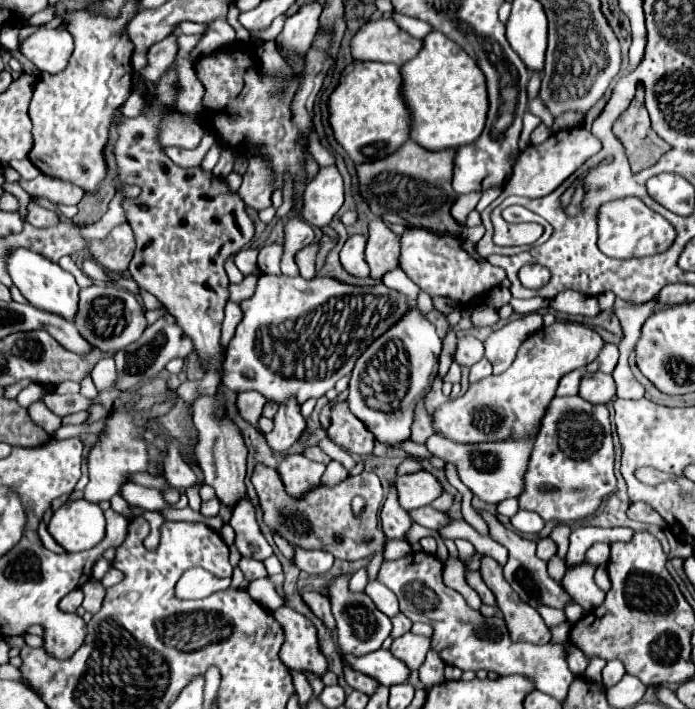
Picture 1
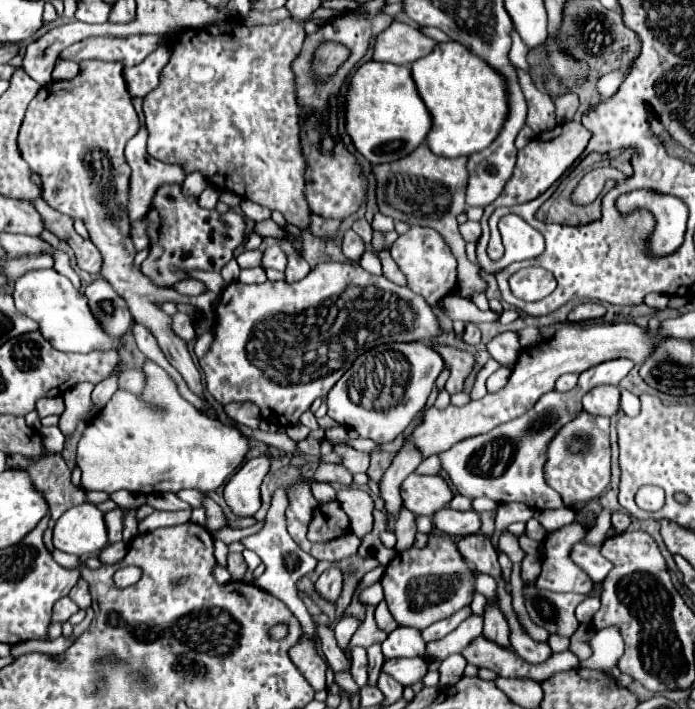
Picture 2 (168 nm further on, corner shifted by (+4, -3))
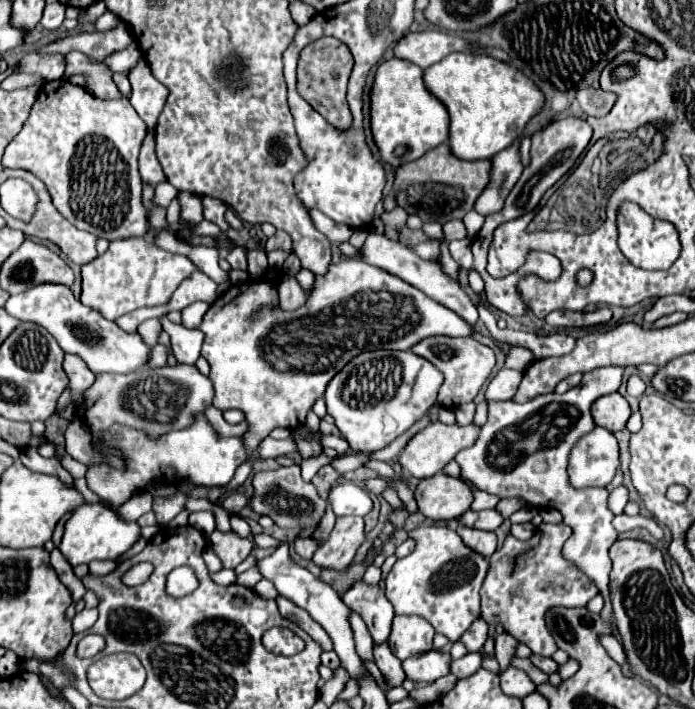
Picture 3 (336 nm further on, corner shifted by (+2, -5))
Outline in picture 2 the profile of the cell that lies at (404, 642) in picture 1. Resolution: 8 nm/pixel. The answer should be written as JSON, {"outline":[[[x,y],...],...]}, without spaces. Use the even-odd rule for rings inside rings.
{"outline":[[[397,627],[381,643],[385,659],[425,657],[425,641],[421,639],[419,629]]]}

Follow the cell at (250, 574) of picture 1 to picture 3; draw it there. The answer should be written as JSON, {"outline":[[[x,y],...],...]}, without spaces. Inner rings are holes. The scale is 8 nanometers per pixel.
{"outline":[[[215,531],[209,537],[209,543],[227,569],[235,569],[253,549],[253,543],[249,539],[241,539],[235,531]]]}

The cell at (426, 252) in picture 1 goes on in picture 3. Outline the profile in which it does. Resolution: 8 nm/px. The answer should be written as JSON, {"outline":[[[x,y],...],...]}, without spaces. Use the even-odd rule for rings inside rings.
{"outline":[[[435,241],[431,243],[431,245],[417,245],[417,247],[413,247],[417,253],[419,253],[419,257],[423,257],[423,259],[439,259],[439,245],[435,245]]]}

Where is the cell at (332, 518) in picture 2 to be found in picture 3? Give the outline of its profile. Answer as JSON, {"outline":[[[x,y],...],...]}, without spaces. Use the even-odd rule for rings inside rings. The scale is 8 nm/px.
{"outline":[[[305,537],[305,539],[295,539],[295,553],[297,553],[299,557],[303,557],[303,559],[311,559],[317,547],[319,547],[319,545],[317,545],[313,539],[309,539],[309,537]]]}

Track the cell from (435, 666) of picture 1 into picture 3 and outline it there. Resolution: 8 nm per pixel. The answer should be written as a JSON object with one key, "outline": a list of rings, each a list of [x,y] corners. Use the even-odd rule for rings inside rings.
{"outline":[[[477,619],[477,621],[467,629],[467,633],[463,633],[461,641],[463,641],[463,645],[467,647],[467,651],[481,651],[483,643],[487,641],[487,633],[489,633],[489,625],[487,625],[483,619]]]}

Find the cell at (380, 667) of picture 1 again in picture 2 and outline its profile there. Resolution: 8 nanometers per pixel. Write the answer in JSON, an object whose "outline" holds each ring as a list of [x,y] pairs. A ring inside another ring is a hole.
{"outline":[[[385,659],[383,671],[403,687],[409,687],[427,673],[427,659]]]}

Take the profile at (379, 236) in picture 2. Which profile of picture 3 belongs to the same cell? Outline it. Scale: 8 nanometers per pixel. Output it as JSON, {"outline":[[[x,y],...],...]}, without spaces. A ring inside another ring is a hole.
{"outline":[[[395,207],[393,211],[383,213],[381,217],[383,217],[383,223],[385,223],[385,233],[387,233],[387,237],[397,239],[397,229],[399,229],[399,225],[403,225],[403,223],[407,221],[407,211],[401,209],[401,207]]]}

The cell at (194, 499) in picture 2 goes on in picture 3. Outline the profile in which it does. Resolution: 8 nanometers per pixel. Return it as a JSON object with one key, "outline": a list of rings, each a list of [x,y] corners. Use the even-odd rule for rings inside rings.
{"outline":[[[211,511],[189,513],[189,525],[193,525],[195,529],[199,529],[205,537],[209,537],[217,529],[217,523],[215,523],[215,517],[213,517]]]}

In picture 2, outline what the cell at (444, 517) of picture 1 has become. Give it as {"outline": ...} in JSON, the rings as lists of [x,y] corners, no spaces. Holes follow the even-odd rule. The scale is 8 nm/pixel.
{"outline":[[[441,509],[433,517],[433,527],[449,537],[465,537],[479,531],[479,515],[475,511]]]}

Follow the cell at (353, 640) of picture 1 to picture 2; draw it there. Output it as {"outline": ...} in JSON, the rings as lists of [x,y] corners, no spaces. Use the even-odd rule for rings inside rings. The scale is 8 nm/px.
{"outline":[[[351,647],[351,675],[359,687],[367,685],[367,649]]]}

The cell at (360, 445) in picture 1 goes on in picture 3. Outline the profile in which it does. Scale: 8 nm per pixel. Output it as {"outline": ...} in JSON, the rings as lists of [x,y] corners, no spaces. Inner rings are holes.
{"outline":[[[351,613],[351,627],[355,633],[355,645],[359,649],[359,655],[365,661],[373,661],[373,639],[371,639],[371,633],[367,631],[363,619],[357,613]]]}

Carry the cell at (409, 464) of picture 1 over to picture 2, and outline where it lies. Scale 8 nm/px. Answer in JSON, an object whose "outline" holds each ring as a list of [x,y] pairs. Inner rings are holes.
{"outline":[[[431,455],[431,457],[425,457],[421,461],[421,465],[415,469],[415,473],[419,473],[419,475],[437,475],[439,469],[441,469],[439,459],[435,455]]]}

